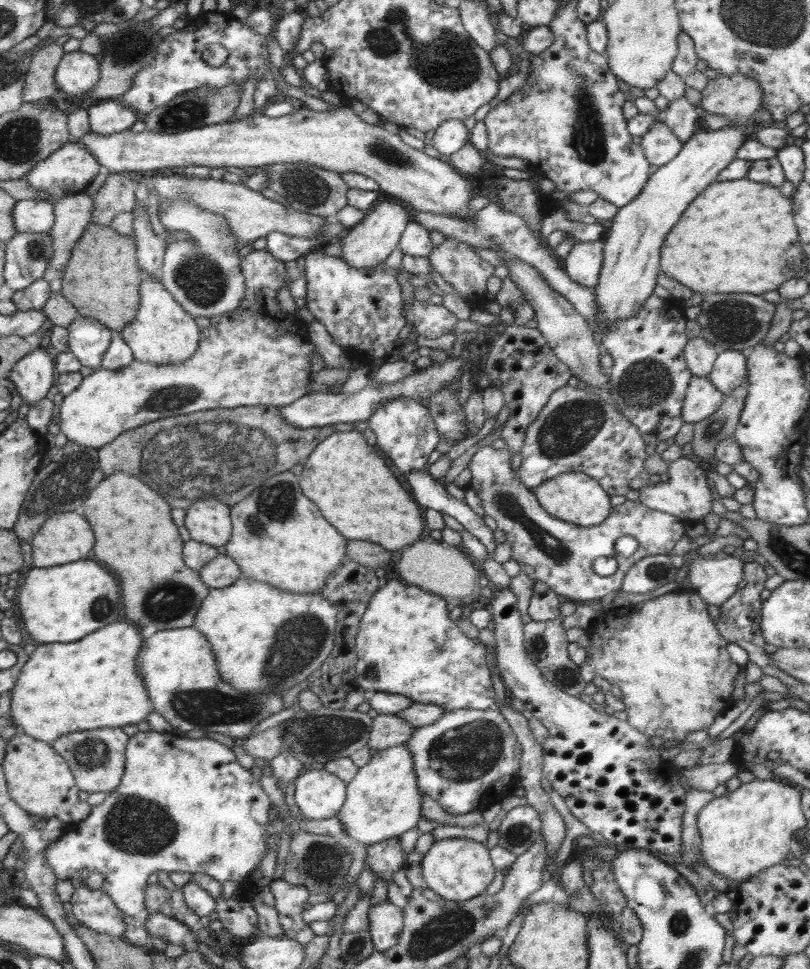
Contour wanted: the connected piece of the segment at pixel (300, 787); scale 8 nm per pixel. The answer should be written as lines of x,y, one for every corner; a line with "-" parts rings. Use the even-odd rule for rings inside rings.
310,769
294,780
294,798
306,819
330,819
346,802
347,784
326,769

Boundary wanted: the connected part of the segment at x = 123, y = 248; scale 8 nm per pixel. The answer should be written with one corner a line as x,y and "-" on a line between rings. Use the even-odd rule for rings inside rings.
90,222
74,245
61,276
62,296
76,307
79,316
95,318
110,331
121,332
139,309
142,270
136,259
137,244
130,235
118,235
112,226

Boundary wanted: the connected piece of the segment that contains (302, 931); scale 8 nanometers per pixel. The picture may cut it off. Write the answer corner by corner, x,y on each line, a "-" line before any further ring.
283,878
272,880
268,888
275,898
275,909
278,911
278,920
285,936
306,946
315,937
310,925
301,918
304,903
309,900
308,889
290,884

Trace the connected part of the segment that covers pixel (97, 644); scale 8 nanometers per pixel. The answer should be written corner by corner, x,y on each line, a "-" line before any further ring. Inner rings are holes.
116,622
116,624
108,624
108,626
104,626
104,628
100,628
100,630
83,636
80,640
75,640
74,642
48,643
37,646
29,656
27,660
28,664
24,664
24,668
22,668
22,672
20,672
20,676
18,676
16,686
11,689
12,705
10,706
10,711
12,711
12,720
14,720
15,725
22,729
22,734
32,736
32,739
50,744
60,736
68,735
68,733
72,732
94,730
94,728
123,727
126,725
136,725
140,721
146,721
147,716
149,716
151,712
154,712
154,705
152,705
152,701
148,699
148,691
146,691
146,687
144,687
142,677
138,674
136,664
143,638
143,630
138,630
136,626
132,626
132,624
128,624
128,622

